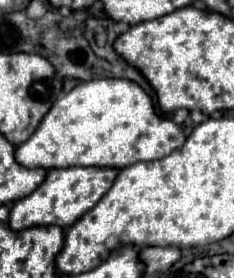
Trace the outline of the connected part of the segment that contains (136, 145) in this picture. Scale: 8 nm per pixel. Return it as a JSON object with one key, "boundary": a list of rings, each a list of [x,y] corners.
{"boundary":[[[94,79],[78,83],[62,95],[34,135],[16,147],[16,161],[24,167],[64,169],[64,167],[114,167],[122,169],[138,161],[156,161],[186,141],[182,125],[154,111],[152,99],[128,79]]]}

